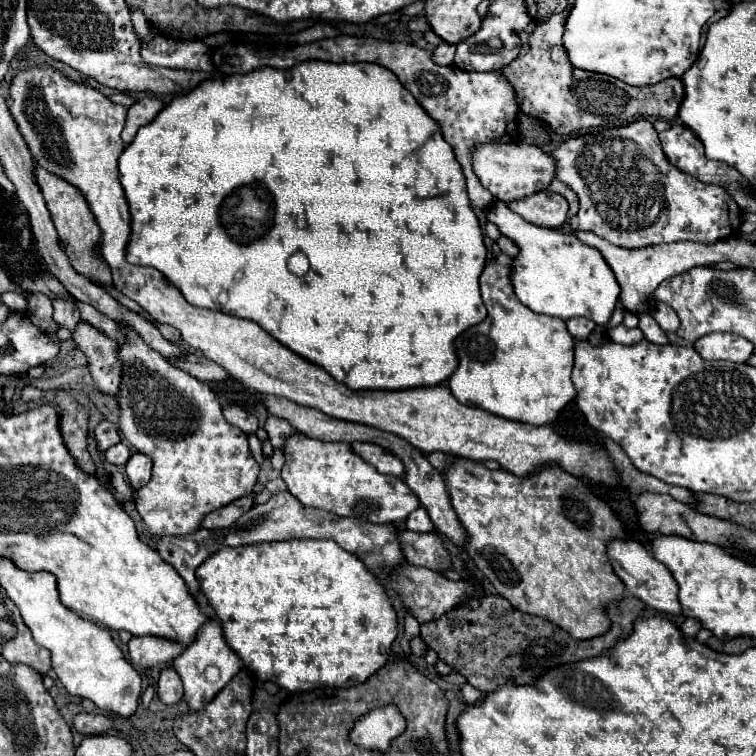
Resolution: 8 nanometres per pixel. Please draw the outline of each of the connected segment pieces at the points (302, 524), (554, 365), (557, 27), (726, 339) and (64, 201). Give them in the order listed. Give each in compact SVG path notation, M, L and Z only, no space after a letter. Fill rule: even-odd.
M278 491L270 497L264 505L254 505L248 513L244 513L232 527L228 529L198 529L196 533L186 535L186 539L192 539L198 545L198 551L190 555L188 551L180 549L172 537L162 537L158 541L158 553L160 557L170 563L180 577L188 583L190 593L198 595L200 585L196 581L196 569L214 555L222 547L240 547L240 545L252 545L252 543L264 543L264 541L288 541L288 539L332 539L348 553L354 553L358 559L362 559L368 569L386 585L382 573L388 573L392 567L396 567L404 557L400 557L400 545L396 545L396 537L392 537L392 525L374 525L368 521L360 521L354 517L340 517L322 509L304 507L296 497L292 497L288 491Z
M498 255L480 275L482 301L488 317L456 339L460 365L448 383L454 397L464 405L476 405L498 417L528 425L546 425L576 399L576 389L570 379L574 339L564 321L532 313L532 309L520 303L508 281L508 261L512 261L508 255Z
M568 11L536 23L530 35L530 51L500 71L514 87L516 101L526 115L548 123L554 133L560 135L576 133L580 129L596 131L620 127L636 121L636 117L662 117L666 121L676 117L684 99L684 85L680 79L664 79L650 87L630 87L600 73L572 69L564 47L560 45L566 15Z
M708 333L694 343L694 349L704 359L724 359L736 363L744 363L754 353L754 345L736 333Z
M38 163L34 165L34 179L36 179L36 183L38 183L38 187L40 187L42 195L44 195L44 201L46 201L46 207L50 211L52 223L54 223L54 227L58 231L58 239L64 243L64 251L66 251L70 263L82 275L88 275L88 277L98 279L100 283L112 285L108 265L104 261L100 261L100 253L98 253L98 241L102 237L102 231L100 231L94 215L92 215L92 211L88 207L86 197L80 193L78 187L74 187L72 183L68 183L66 179L58 177L54 173L48 173Z

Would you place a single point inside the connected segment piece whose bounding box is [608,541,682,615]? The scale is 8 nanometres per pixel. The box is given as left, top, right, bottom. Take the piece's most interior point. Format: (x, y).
(649, 580)

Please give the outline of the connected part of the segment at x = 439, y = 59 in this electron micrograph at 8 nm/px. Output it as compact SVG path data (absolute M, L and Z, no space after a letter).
M440 43L440 45L434 49L434 53L432 53L432 61L436 61L438 65L452 65L454 51L456 51L456 45Z

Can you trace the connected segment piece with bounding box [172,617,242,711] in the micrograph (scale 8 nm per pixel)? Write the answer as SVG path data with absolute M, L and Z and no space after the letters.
M210 617L196 633L192 645L188 645L174 661L172 661L176 673L184 681L184 697L192 711L202 709L206 701L210 701L234 675L236 669L242 669L242 661L228 649L224 637L222 637L222 625L216 617Z

